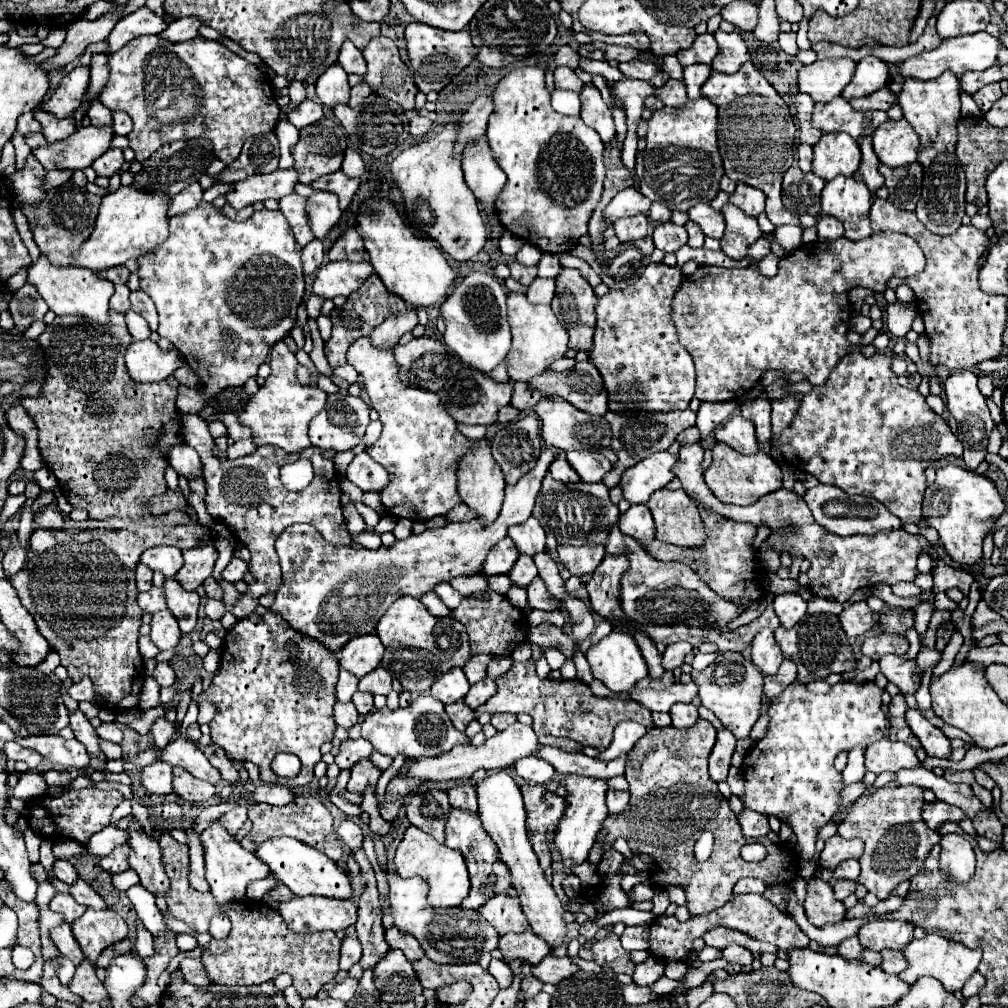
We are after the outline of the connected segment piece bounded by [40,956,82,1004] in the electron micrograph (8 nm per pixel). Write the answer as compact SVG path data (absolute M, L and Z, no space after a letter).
M56 956L56 958L48 960L48 962L44 962L44 970L42 970L42 980L40 980L40 984L44 986L46 992L50 992L52 996L56 996L58 1000L68 1000L68 1002L80 1004L82 1000L80 1000L78 996L74 996L66 986L60 984L60 980L58 980L58 976L56 976L58 966L60 966L58 960L60 960L60 956Z

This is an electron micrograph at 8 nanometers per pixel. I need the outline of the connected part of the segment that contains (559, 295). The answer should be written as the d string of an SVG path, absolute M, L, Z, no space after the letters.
M562 268L556 276L556 294L552 298L552 310L570 334L570 348L590 350L596 324L596 296L590 284L580 278L576 268Z

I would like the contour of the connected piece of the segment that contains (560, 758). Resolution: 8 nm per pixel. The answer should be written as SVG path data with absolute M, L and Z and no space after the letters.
M544 746L538 754L540 758L552 762L556 772L560 774L578 774L578 776L590 776L590 778L612 778L612 776L622 776L624 766L626 766L626 756L618 756L614 760L598 760L590 758L586 754L570 754L562 752L560 748Z

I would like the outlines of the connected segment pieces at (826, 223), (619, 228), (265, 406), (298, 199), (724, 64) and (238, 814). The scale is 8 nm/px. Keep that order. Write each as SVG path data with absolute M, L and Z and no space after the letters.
M822 216L818 220L818 238L820 240L838 240L844 236L844 228L838 220L830 216Z
M636 214L630 218L620 218L614 222L614 230L616 236L620 238L620 242L632 242L638 238L644 238L648 232L648 220L644 214Z
M280 340L270 352L270 366L272 374L266 378L266 384L258 388L252 400L246 404L244 412L240 414L240 422L252 428L252 438L258 446L274 444L284 448L286 452L302 452L311 446L308 436L309 423L324 408L328 394L320 390L312 378L308 384L302 384L296 376L298 360L288 350L288 346Z
M290 194L280 198L280 212L288 218L292 232L300 244L308 244L312 240L312 230L310 230L310 220L308 220L308 198L300 194Z
M716 30L714 34L716 42L718 42L718 56L716 56L716 62L712 62L712 68L718 70L718 72L724 72L724 74L732 74L736 72L746 60L750 60L750 54L748 54L748 48L742 40L742 36L738 32L722 32L722 30Z
M238 806L236 810L224 814L224 816L221 816L218 820L220 820L221 824L224 824L224 828L228 828L232 834L236 834L236 832L240 830L240 826L248 820L246 810L248 810L246 806Z

